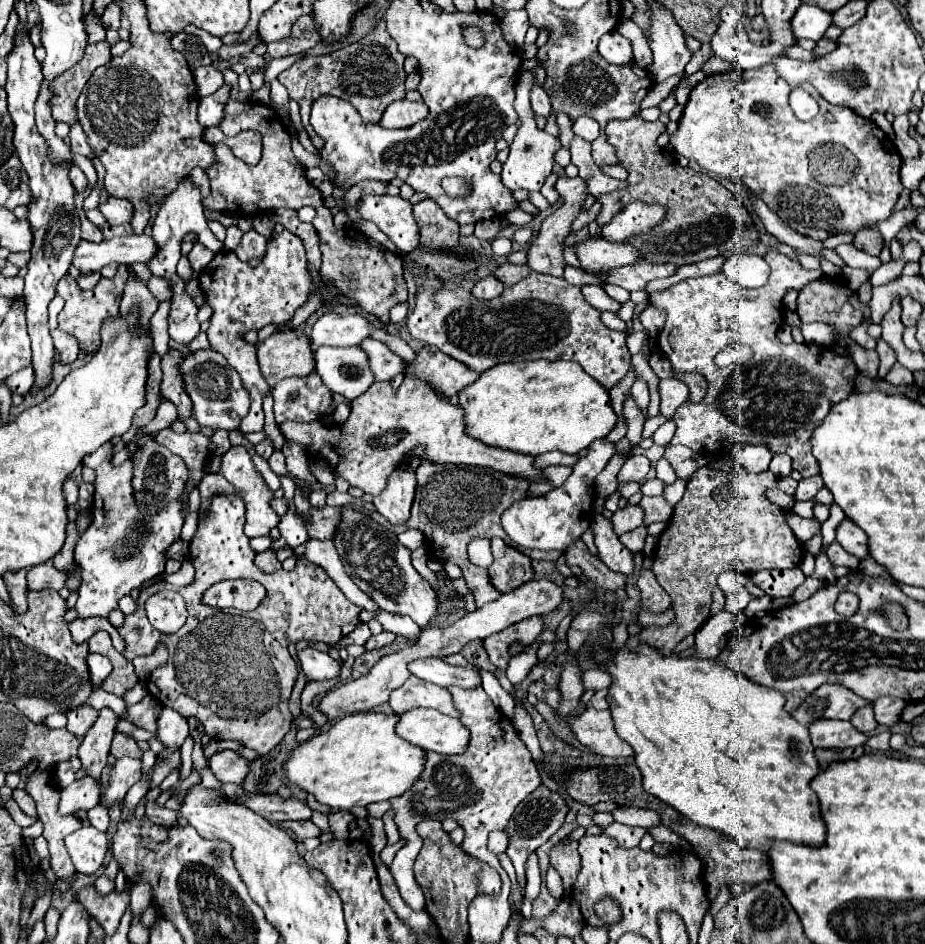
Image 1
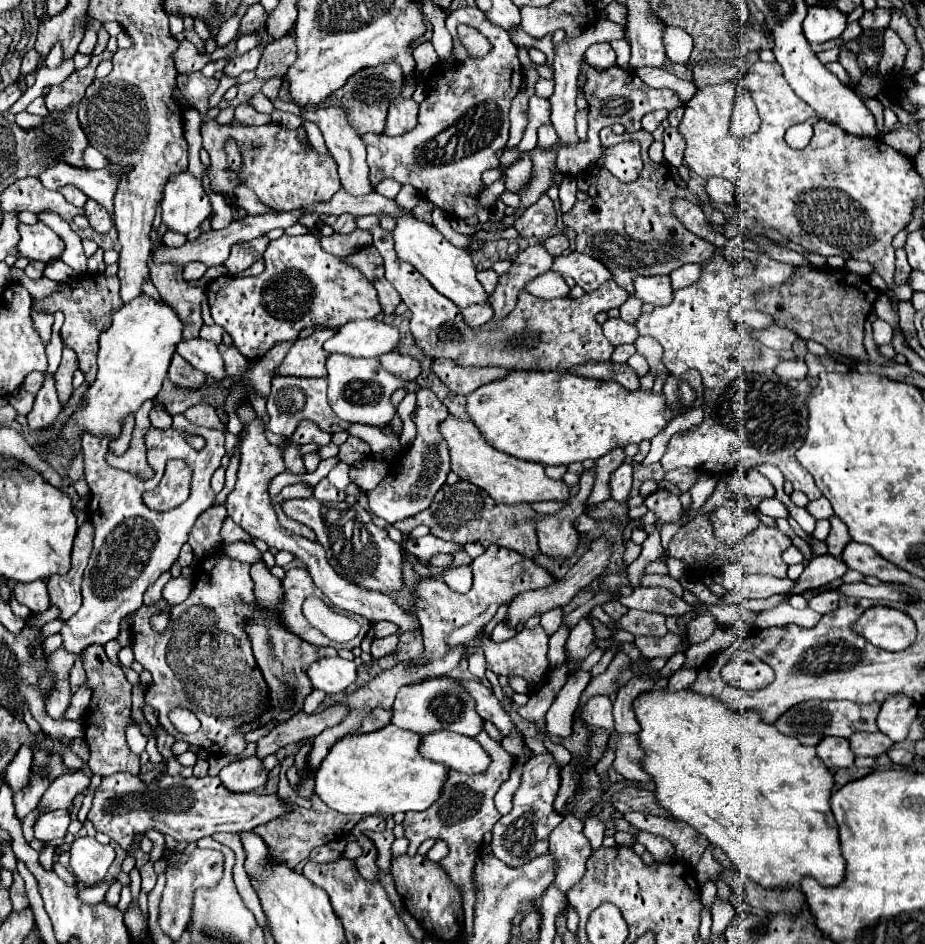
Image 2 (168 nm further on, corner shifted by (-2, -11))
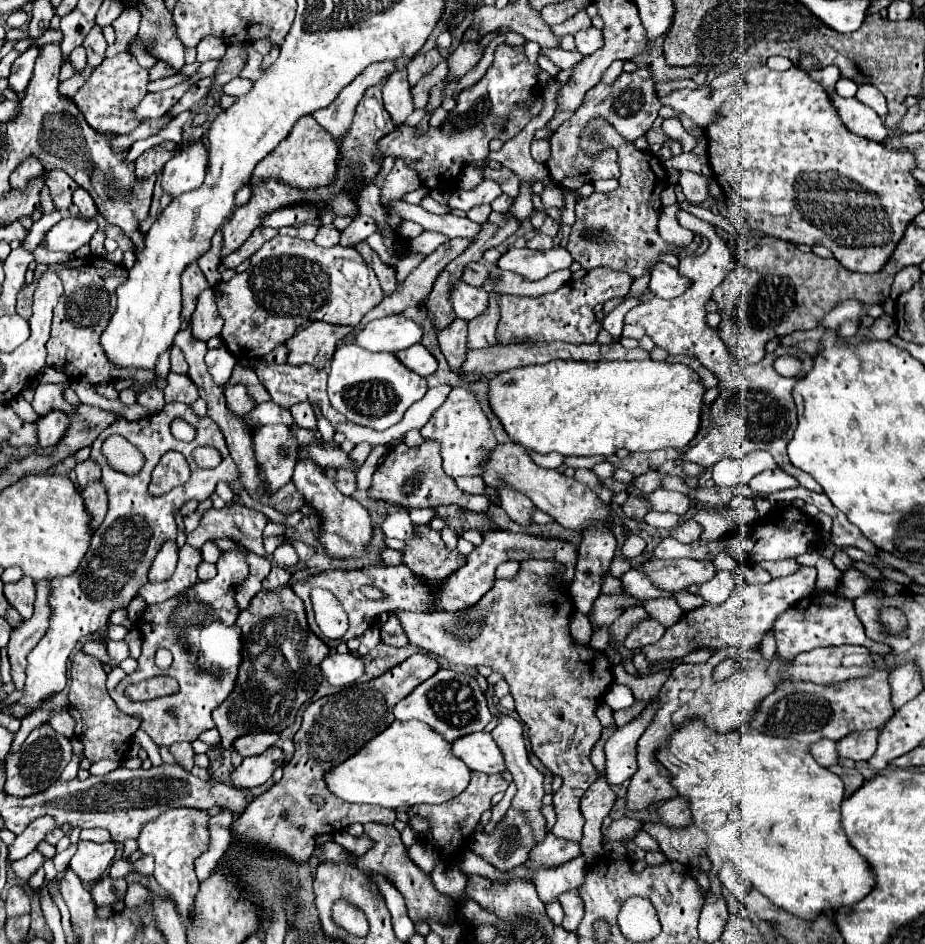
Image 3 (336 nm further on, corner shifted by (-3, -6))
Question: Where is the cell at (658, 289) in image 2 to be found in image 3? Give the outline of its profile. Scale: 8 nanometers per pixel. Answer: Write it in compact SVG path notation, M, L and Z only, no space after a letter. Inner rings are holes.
M658 262L650 272L650 292L660 298L676 298L686 292L690 280L678 272L678 268L670 264Z

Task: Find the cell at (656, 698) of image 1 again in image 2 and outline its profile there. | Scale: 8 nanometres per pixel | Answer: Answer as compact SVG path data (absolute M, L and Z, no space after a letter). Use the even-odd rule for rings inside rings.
M665 689L645 691L637 697L637 703L633 703L633 711L637 715L637 721L641 723L641 731L637 733L639 745L645 753L641 765L643 765L643 771L647 775L651 775L651 781L655 783L657 803L663 809L667 809L675 819L685 821L687 825L697 829L701 835L705 835L709 839L709 843L723 849L725 855L731 859L731 863L745 877L753 879L755 883L759 883L765 889L769 889L769 887L787 887L787 885L799 887L799 881L805 875L815 877L825 887L833 887L833 885L839 885L843 881L845 859L841 857L841 849L839 849L837 823L835 823L833 813L829 809L829 797L831 797L831 789L833 789L833 775L821 763L821 759L817 759L815 747L805 747L797 739L793 739L791 735L781 735L775 725L761 723L761 715L757 715L755 711L735 713L735 711L729 711L729 707L725 707L723 703L717 703L717 699L697 695L697 691L689 691L689 689L685 689L685 691L665 691Z

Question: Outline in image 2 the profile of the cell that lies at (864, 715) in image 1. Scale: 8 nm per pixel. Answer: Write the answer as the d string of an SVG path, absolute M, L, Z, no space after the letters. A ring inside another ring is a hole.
M859 731L859 733L851 735L849 741L851 741L851 749L857 757L861 757L861 755L881 755L891 747L891 739L885 739L885 735L881 735L881 733Z

